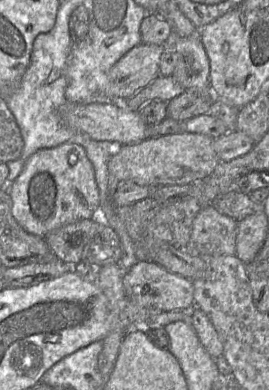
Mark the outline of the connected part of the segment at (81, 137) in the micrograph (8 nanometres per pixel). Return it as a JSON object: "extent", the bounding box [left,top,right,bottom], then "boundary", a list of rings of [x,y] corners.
{"extent":[71,131,123,196],"boundary":[[[73,131],[71,142],[79,144],[85,149],[95,170],[97,185],[104,196],[112,180],[108,172],[108,161],[123,145],[117,142],[97,141],[78,131]]]}

